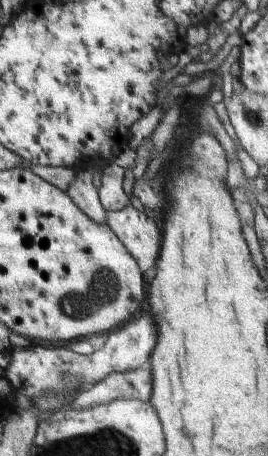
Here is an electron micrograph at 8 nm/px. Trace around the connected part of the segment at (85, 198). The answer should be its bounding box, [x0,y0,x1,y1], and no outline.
[67,167,106,224]

